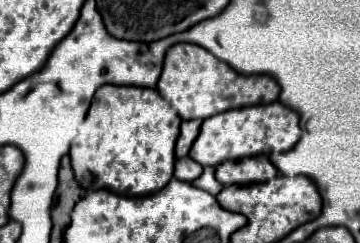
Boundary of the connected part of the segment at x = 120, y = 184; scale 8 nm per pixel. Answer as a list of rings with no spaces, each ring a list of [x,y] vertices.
[[[105,84],[101,86],[91,102],[91,108],[85,116],[85,122],[81,124],[81,132],[77,134],[77,138],[71,144],[71,166],[75,170],[75,178],[77,182],[87,190],[99,190],[99,188],[107,188],[107,190],[115,190],[117,194],[137,194],[137,196],[145,196],[151,192],[161,190],[161,186],[165,186],[171,178],[173,178],[173,166],[175,166],[175,140],[179,136],[179,126],[181,126],[181,118],[179,114],[169,106],[169,102],[161,96],[161,92],[157,88],[141,88],[141,86],[113,86],[113,84]]]

